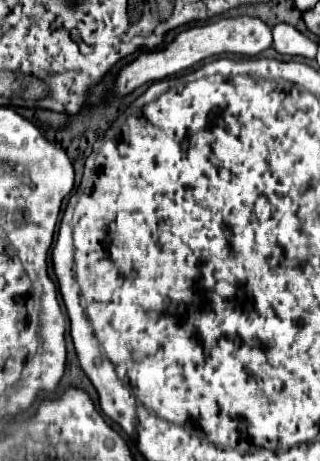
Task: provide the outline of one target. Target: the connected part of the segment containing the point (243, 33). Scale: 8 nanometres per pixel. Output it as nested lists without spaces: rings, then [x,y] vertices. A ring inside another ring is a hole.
[[[222,17],[214,23],[198,25],[198,27],[190,27],[186,31],[182,31],[164,49],[140,53],[138,59],[134,59],[126,67],[122,67],[122,71],[116,79],[114,91],[116,91],[116,95],[126,95],[148,81],[158,81],[158,79],[176,75],[202,59],[224,55],[224,53],[232,53],[232,55],[240,55],[240,57],[254,57],[260,51],[268,49],[270,45],[272,45],[272,31],[260,19],[256,19],[256,17]]]

